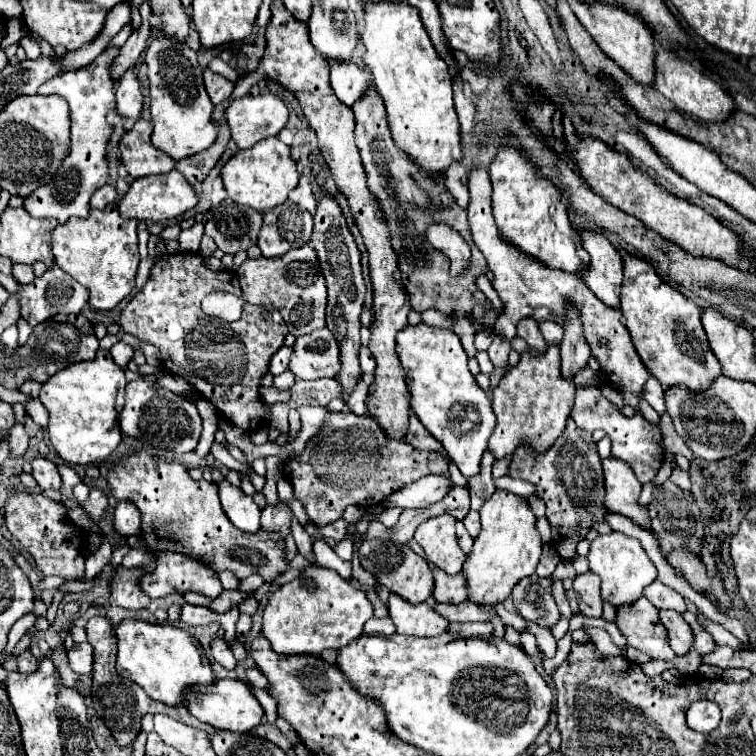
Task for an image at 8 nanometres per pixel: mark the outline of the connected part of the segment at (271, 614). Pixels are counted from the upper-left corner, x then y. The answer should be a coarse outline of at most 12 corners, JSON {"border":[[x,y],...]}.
{"border":[[307,567],[263,611],[277,653],[319,655],[363,633],[373,605]]}

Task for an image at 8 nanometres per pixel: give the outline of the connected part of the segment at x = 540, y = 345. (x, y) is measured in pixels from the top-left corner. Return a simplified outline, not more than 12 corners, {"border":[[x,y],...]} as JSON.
{"border":[[521,319],[517,335],[533,349],[545,351],[547,343],[535,319]]}

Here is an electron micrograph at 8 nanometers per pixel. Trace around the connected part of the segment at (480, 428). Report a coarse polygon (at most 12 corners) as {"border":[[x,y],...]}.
{"border":[[397,333],[411,409],[465,477],[495,413],[457,333]]}

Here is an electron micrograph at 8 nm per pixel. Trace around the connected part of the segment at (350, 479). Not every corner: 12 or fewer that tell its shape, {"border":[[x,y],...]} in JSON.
{"border":[[331,413],[285,463],[319,527],[379,505],[445,455]]}

